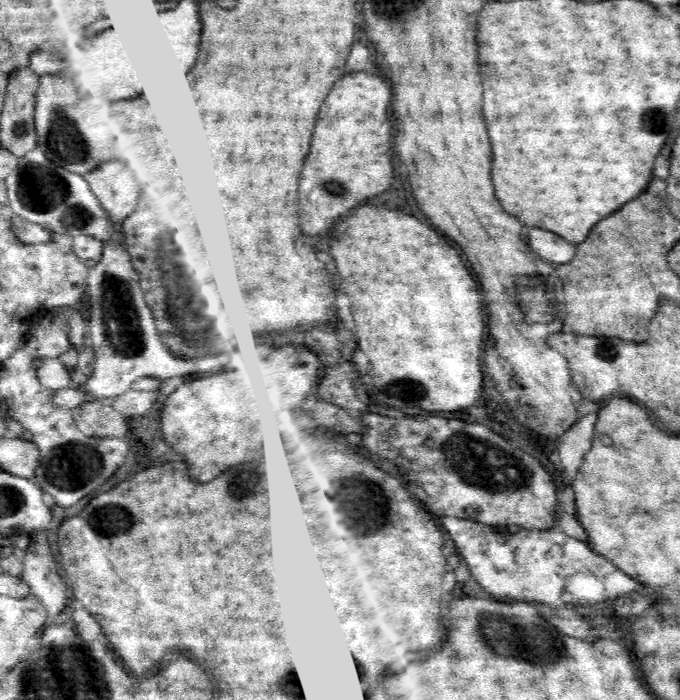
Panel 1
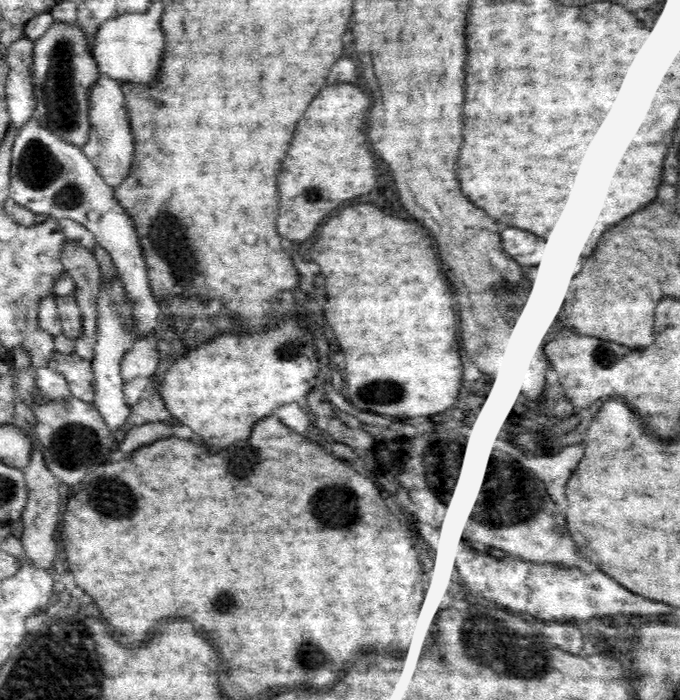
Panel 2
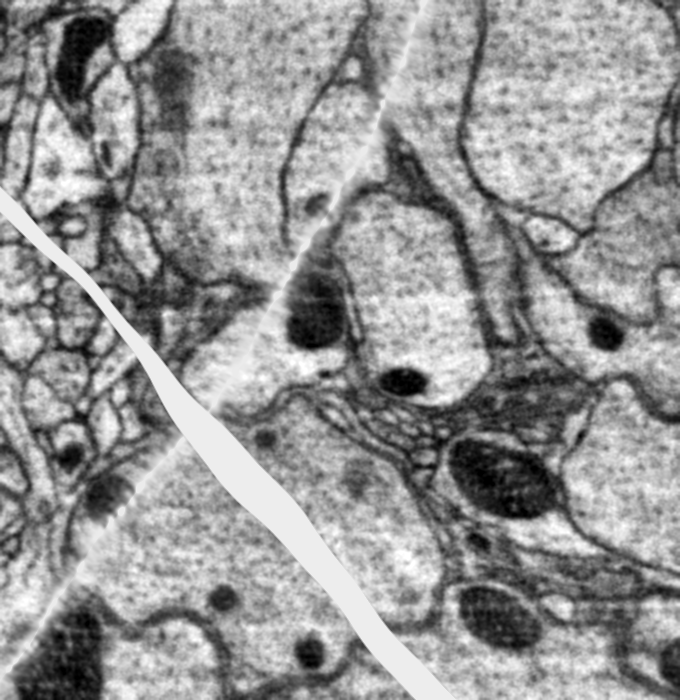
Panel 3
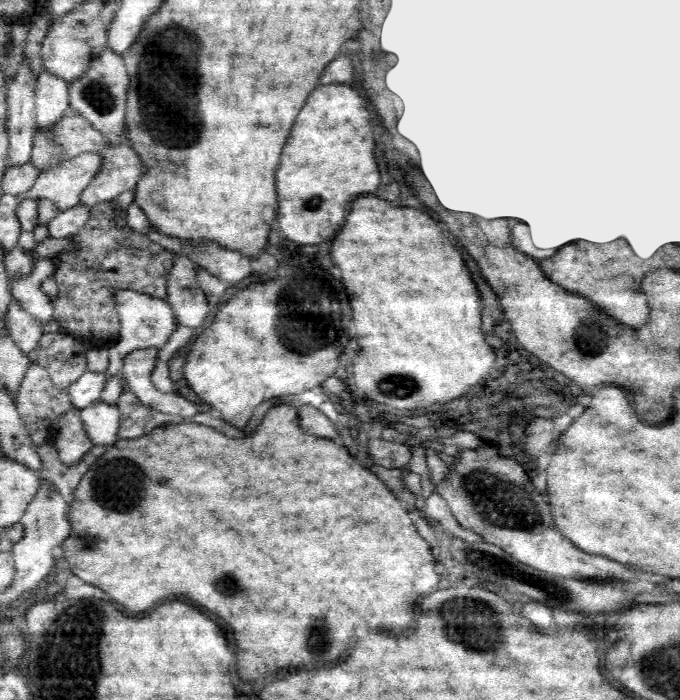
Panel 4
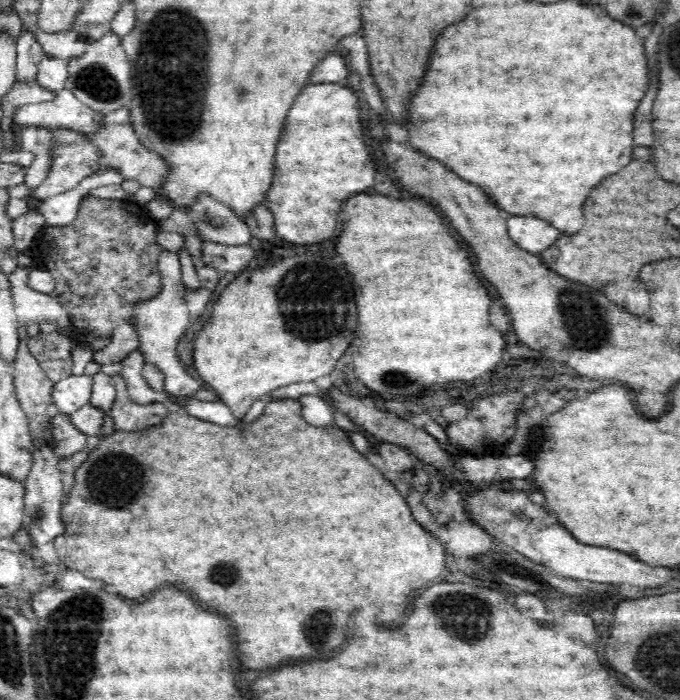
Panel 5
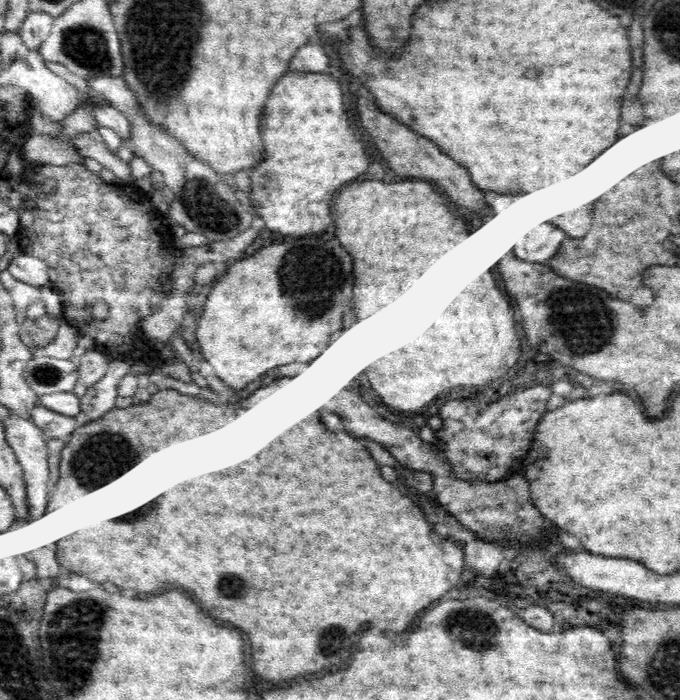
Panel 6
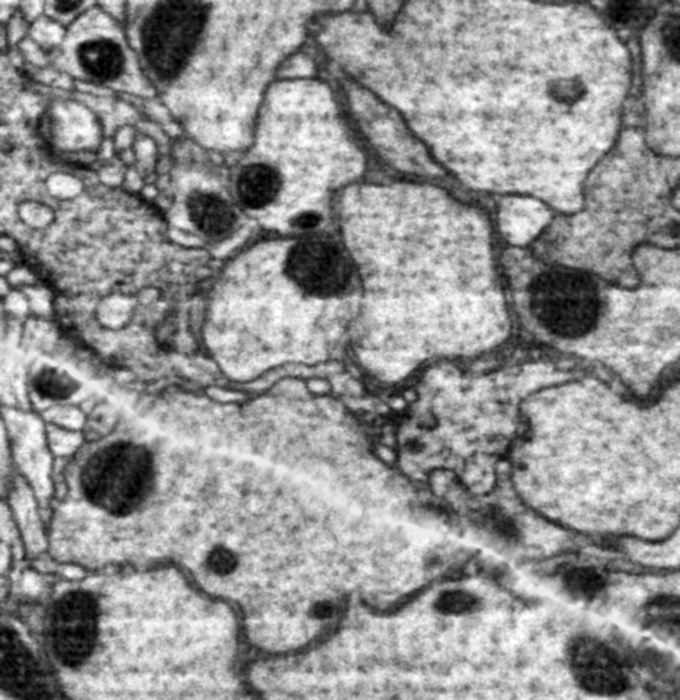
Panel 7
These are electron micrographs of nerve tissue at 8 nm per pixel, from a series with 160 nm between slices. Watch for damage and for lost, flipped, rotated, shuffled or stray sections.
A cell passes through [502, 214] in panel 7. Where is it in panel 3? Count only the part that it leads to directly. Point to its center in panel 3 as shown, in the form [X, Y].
[548, 234]

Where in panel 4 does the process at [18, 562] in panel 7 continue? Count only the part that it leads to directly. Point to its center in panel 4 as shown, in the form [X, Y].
[13, 485]

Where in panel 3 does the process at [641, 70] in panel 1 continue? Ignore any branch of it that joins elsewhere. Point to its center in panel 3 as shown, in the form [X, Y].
[547, 129]

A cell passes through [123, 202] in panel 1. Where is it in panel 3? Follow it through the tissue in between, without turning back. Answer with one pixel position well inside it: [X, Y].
[115, 107]

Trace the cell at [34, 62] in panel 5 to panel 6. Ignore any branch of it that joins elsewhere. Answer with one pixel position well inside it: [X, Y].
[19, 6]

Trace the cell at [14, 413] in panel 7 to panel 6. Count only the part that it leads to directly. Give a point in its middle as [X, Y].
[20, 432]

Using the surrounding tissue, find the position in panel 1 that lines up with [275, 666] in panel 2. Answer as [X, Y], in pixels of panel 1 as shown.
[261, 685]

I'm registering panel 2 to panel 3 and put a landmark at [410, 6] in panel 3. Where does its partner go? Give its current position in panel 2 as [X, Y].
[398, 5]

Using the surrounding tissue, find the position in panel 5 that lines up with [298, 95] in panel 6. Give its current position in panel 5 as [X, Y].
[305, 106]

